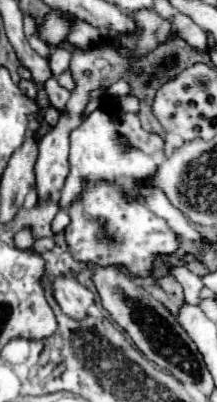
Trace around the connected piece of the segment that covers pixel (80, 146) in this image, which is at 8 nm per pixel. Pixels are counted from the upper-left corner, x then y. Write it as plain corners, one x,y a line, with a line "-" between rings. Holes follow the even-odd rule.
104,105
93,111
78,127
70,133
70,175
66,179
66,185
60,195
60,211
56,213
52,221
52,233
64,231
64,227
70,223
66,215
66,207
78,199
78,191
82,191
82,183
86,179
122,179
122,183
130,185
134,179
146,179
152,177
158,169
158,161
152,155
146,155
138,149
124,149
118,141
118,131
114,123
112,111
-
64,209
64,211
62,211

